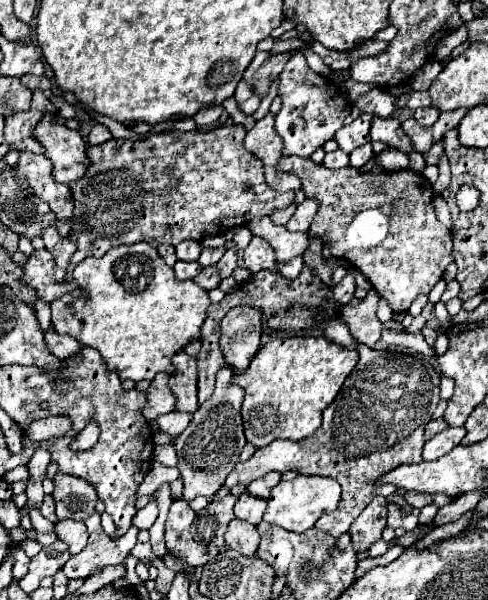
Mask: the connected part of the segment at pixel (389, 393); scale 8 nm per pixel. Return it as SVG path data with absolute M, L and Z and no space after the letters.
M365 344L355 348L359 362L347 376L335 400L325 408L323 424L319 430L301 442L273 440L265 448L257 448L251 460L235 464L223 488L237 484L247 486L267 472L297 470L299 474L319 474L335 478L343 492L335 512L321 516L315 522L317 530L331 536L341 536L349 530L351 522L371 502L373 496L389 496L393 486L375 486L375 480L385 472L407 462L421 462L421 448L425 444L423 430L439 404L439 378L441 374L421 354L371 350Z

